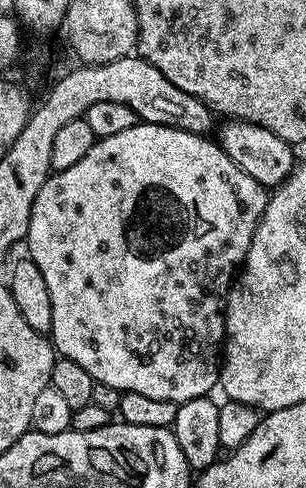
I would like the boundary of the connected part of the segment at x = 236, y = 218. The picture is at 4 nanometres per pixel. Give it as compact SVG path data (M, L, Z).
M139 122L136 126L132 126L132 130L124 130L120 134L112 134L112 138L95 139L92 150L88 150L88 154L84 154L84 158L80 158L80 162L76 162L76 166L68 166L68 170L60 170L49 176L44 182L44 186L40 186L40 194L36 194L36 202L32 202L32 214L28 222L24 248L30 251L27 252L29 260L36 262L36 266L40 266L40 274L44 274L44 282L48 286L48 294L52 298L52 326L48 333L49 339L61 359L71 360L72 362L77 362L79 366L84 366L84 370L88 370L88 374L92 374L95 382L104 386L112 386L117 392L135 392L136 394L144 394L148 398L160 398L180 405L192 398L210 396L213 393L213 388L216 388L219 383L220 349L223 347L226 335L226 296L232 291L232 285L235 283L240 269L246 263L246 255L250 249L254 231L266 209L268 192L260 182L256 182L256 178L244 174L244 170L240 170L240 166L236 166L236 162L232 162L232 158L228 158L228 154L215 141L213 144L212 141L206 139L210 138L205 135L197 136L179 128L169 128L163 124Z

